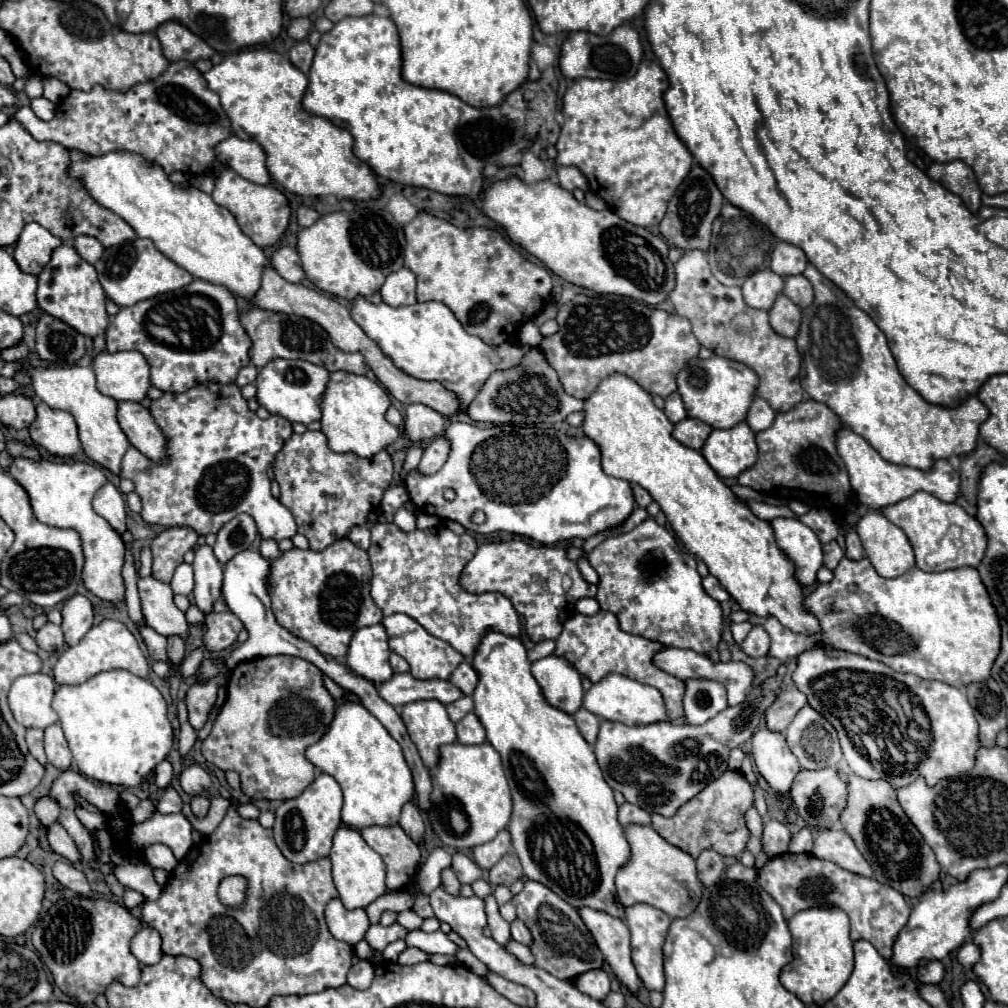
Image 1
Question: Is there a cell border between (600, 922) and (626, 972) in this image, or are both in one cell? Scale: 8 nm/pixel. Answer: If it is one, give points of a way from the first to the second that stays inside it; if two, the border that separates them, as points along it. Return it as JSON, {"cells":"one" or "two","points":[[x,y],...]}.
{"cells":"one","points":[[605,927]]}

